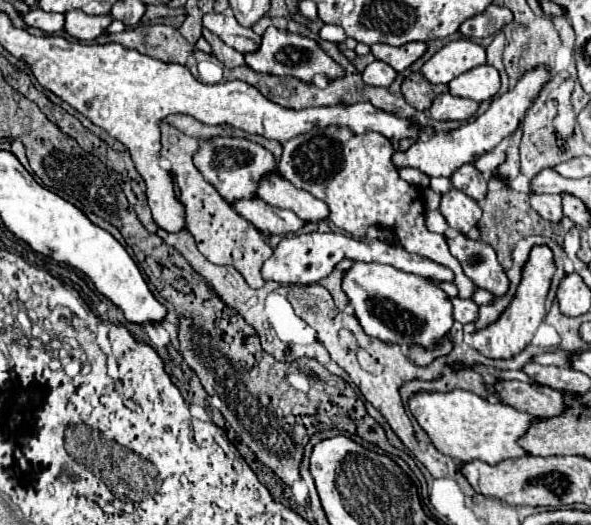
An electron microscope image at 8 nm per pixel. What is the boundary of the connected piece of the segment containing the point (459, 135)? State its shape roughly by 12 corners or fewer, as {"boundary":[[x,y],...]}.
{"boundary":[[527,70],[487,112],[395,148],[395,168],[451,176],[517,130],[551,72]]}

